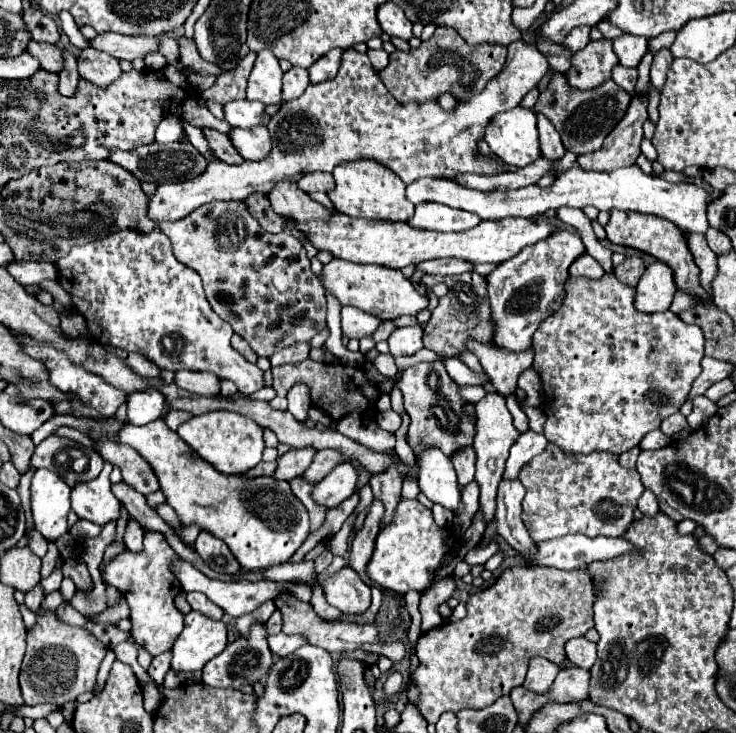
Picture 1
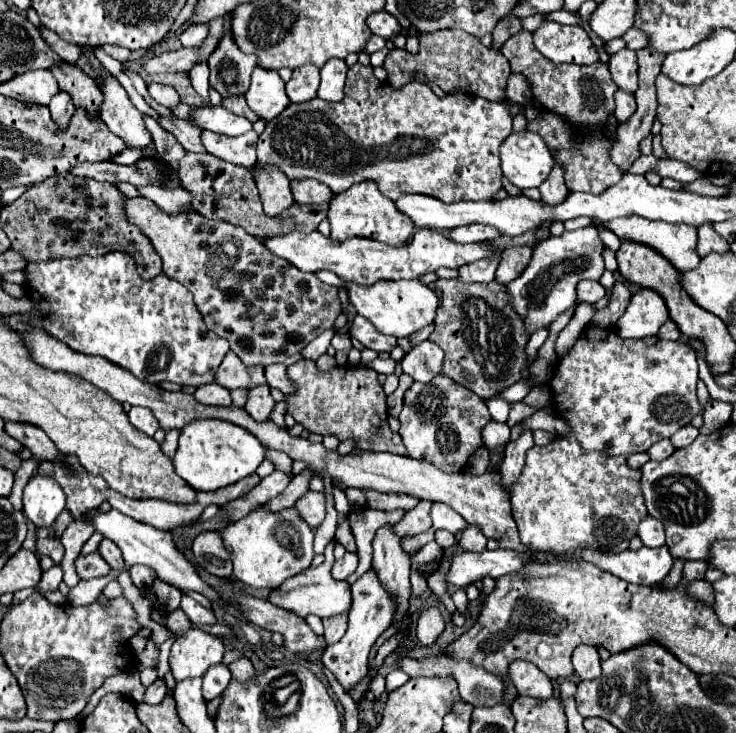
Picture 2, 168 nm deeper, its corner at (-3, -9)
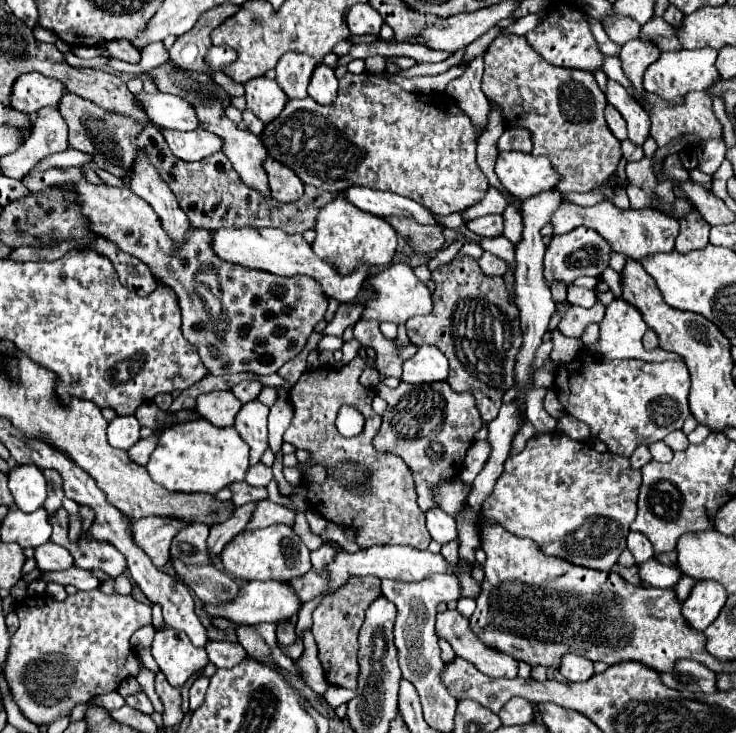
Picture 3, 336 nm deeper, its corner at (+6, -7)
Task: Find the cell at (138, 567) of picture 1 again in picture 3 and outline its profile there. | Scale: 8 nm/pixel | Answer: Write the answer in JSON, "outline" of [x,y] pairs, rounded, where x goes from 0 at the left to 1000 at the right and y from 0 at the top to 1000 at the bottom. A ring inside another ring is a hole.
{"outline":[[[58,741],[48,749],[48,768],[50,776],[67,782],[67,779],[86,779],[99,774],[99,760],[91,754],[91,749],[83,749],[75,741]]]}

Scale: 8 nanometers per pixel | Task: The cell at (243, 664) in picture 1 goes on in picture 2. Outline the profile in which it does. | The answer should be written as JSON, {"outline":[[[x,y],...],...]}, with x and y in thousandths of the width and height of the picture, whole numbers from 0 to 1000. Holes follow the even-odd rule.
{"outline":[[[296,905],[296,907],[288,907],[280,918],[277,918],[277,937],[274,937],[274,948],[280,956],[288,956],[291,951],[296,951],[304,937],[310,937],[315,926],[315,918],[313,918],[313,910],[304,907],[304,905]]]}

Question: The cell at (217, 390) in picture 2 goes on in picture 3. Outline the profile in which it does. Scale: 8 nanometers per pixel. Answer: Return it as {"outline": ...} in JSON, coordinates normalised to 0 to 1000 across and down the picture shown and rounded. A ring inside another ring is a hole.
{"outline":[[[314,533],[276,536],[268,544],[268,563],[292,583],[314,583],[319,577],[319,563],[325,563],[327,553],[330,550]]]}

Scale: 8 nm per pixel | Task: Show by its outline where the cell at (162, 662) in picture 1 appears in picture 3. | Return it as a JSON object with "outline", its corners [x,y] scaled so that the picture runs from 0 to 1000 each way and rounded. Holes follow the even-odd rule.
{"outline":[[[192,943],[192,945],[183,945],[183,948],[178,948],[178,951],[173,951],[170,959],[173,959],[175,965],[181,965],[181,967],[197,973],[197,975],[205,975],[205,973],[208,973],[208,962],[205,962],[202,951],[200,951],[194,943]]]}

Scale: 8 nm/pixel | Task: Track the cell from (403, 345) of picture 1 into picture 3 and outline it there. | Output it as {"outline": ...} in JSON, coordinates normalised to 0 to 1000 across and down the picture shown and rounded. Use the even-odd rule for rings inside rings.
{"outline":[[[586,471],[569,473],[569,479],[548,495],[548,520],[553,523],[591,523],[607,520],[610,495],[607,487]]]}

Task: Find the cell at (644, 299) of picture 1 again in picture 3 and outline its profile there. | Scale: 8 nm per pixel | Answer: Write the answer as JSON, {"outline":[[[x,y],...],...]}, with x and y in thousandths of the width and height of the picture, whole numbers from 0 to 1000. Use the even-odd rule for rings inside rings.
{"outline":[[[836,408],[836,411],[825,419],[822,432],[819,432],[819,438],[814,441],[814,446],[817,446],[817,452],[814,452],[811,468],[795,471],[795,473],[792,473],[792,482],[800,479],[800,482],[806,482],[808,487],[817,487],[817,490],[870,490],[879,494],[921,491],[928,494],[927,487],[914,480],[895,475],[887,479],[876,479],[874,468],[871,468],[871,460],[874,460],[874,454],[879,452],[879,443],[876,443],[874,432],[871,432],[871,427],[868,427],[860,416],[849,413],[846,408]]]}

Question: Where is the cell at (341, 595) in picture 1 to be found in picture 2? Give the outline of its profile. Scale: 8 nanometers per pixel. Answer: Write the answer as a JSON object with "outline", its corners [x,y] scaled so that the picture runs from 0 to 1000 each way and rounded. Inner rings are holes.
{"outline":[[[454,738],[446,741],[443,754],[440,754],[443,765],[432,776],[421,776],[421,779],[413,779],[410,784],[399,784],[397,790],[389,790],[380,798],[378,806],[367,809],[364,820],[405,836],[408,842],[416,842],[418,836],[427,836],[427,839],[440,844],[440,842],[454,842],[454,839],[473,836],[476,828],[478,828],[478,806],[476,806],[476,798],[470,793],[451,790],[451,768],[454,768],[451,749],[454,749]]]}

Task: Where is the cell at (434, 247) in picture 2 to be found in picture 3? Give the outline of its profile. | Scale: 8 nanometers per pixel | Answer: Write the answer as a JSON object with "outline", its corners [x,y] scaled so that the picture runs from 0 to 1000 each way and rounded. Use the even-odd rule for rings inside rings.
{"outline":[[[314,310],[314,312],[292,312],[287,315],[287,340],[289,345],[303,353],[314,356],[317,362],[330,362],[333,367],[352,367],[382,378],[401,378],[417,375],[433,383],[439,402],[444,408],[458,408],[461,413],[480,411],[490,394],[493,381],[501,375],[499,364],[482,367],[477,375],[455,372],[455,364],[444,356],[436,356],[423,342],[423,334],[409,321],[393,321],[385,312],[346,312],[346,310]]]}

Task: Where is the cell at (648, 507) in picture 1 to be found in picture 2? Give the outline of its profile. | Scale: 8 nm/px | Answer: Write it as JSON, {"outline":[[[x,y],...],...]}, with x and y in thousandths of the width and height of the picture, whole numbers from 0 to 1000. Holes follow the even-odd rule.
{"outline":[[[883,703],[870,711],[867,716],[867,733],[878,746],[899,746],[905,733],[902,733],[902,719],[894,708],[886,708]]]}

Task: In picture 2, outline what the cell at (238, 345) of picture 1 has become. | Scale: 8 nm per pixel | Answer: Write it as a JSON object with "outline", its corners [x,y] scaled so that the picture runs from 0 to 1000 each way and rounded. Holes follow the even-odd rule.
{"outline":[[[313,479],[293,506],[293,523],[299,523],[307,531],[318,531],[318,528],[340,531],[345,525],[361,523],[359,501],[353,498],[332,501],[332,495],[326,495],[326,487],[321,487],[318,479]]]}

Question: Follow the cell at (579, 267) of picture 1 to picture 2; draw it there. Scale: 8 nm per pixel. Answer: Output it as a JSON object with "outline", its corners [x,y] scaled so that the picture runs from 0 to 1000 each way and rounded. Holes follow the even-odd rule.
{"outline":[[[802,381],[788,383],[783,389],[783,400],[785,400],[785,411],[802,411],[802,413],[813,413],[823,402],[815,383],[802,383]]]}

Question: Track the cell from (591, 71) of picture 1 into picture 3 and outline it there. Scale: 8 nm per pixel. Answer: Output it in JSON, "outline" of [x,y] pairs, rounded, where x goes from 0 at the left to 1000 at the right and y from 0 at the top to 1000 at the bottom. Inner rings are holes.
{"outline":[[[678,48],[656,83],[654,124],[683,154],[686,173],[713,173],[721,181],[721,211],[743,214],[765,241],[757,261],[806,261],[838,233],[844,195],[825,176],[819,160],[825,138],[803,100],[743,86],[716,61],[713,50],[702,48]]]}

